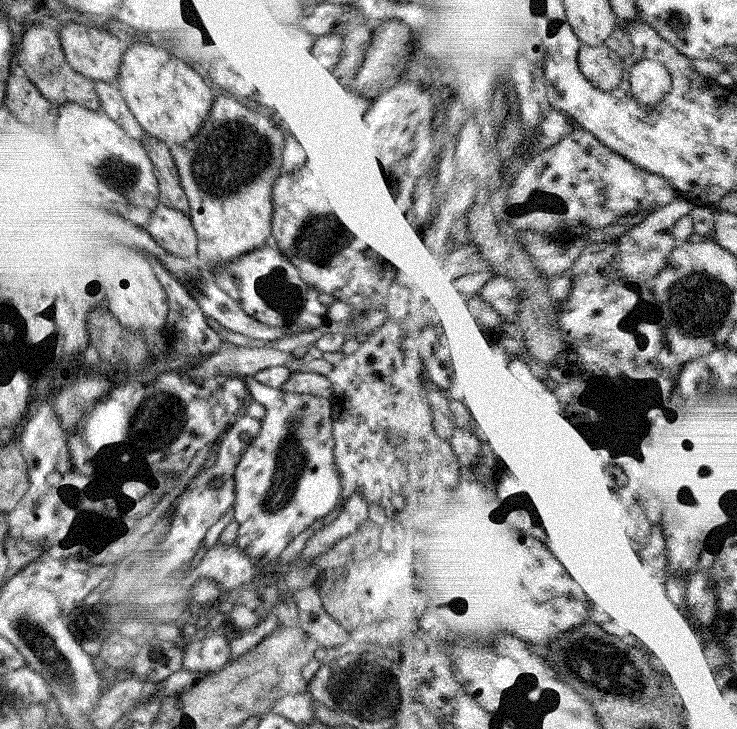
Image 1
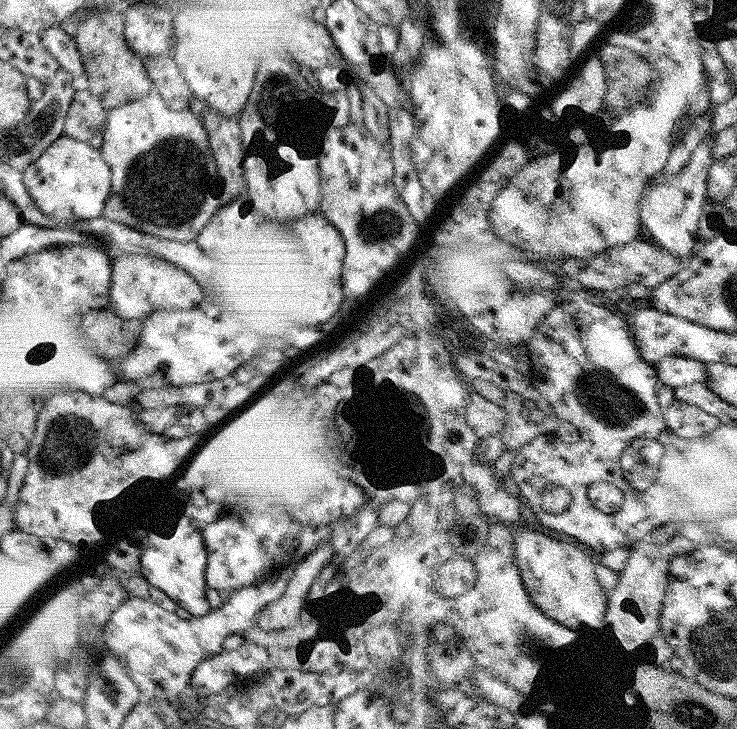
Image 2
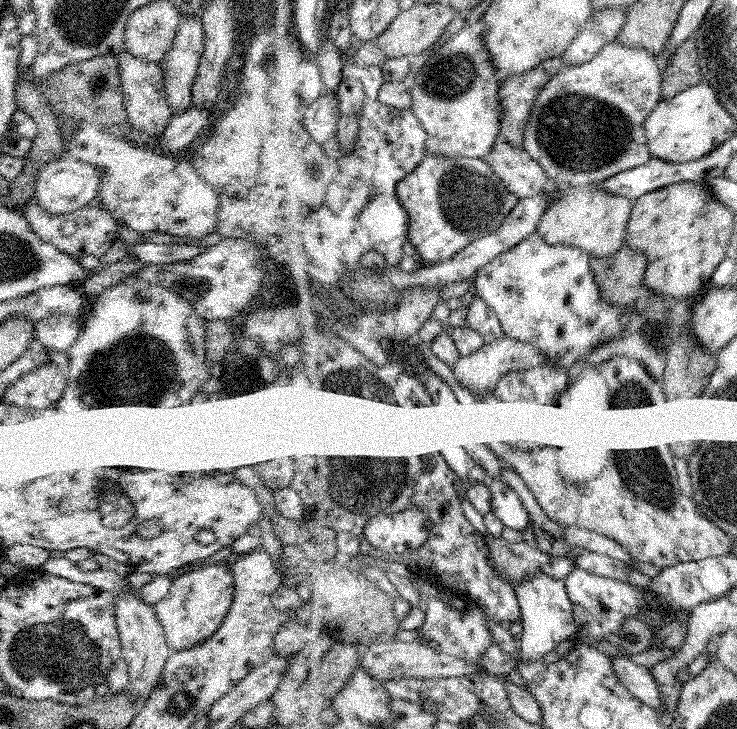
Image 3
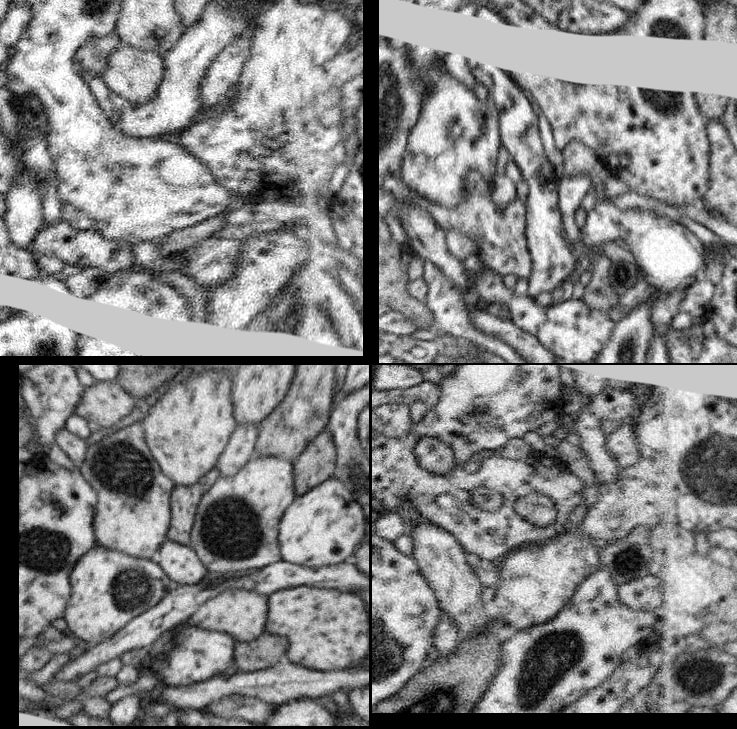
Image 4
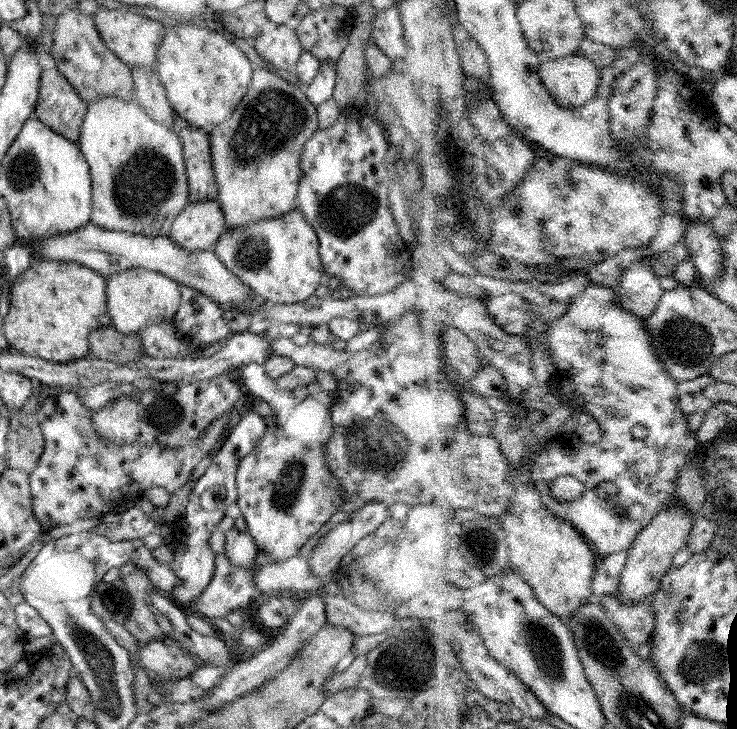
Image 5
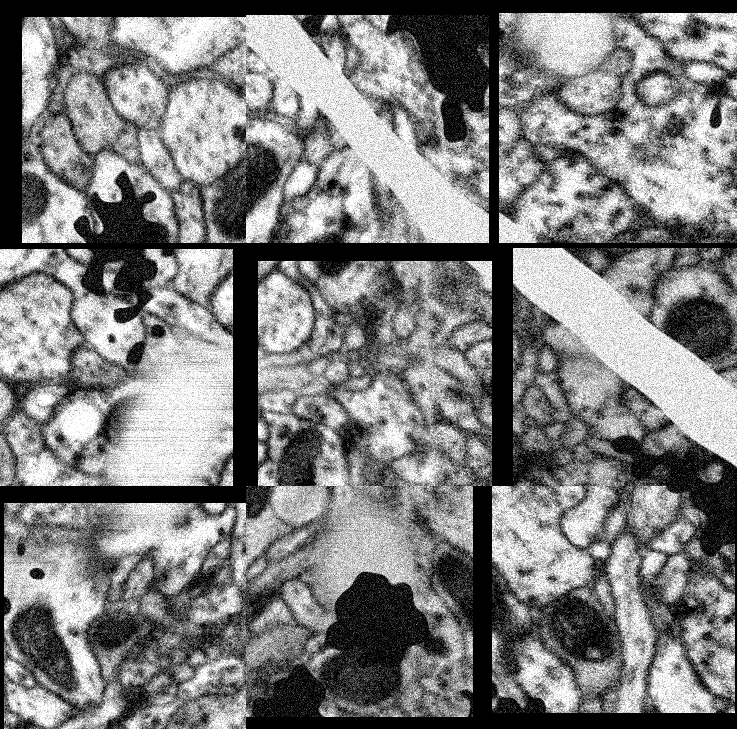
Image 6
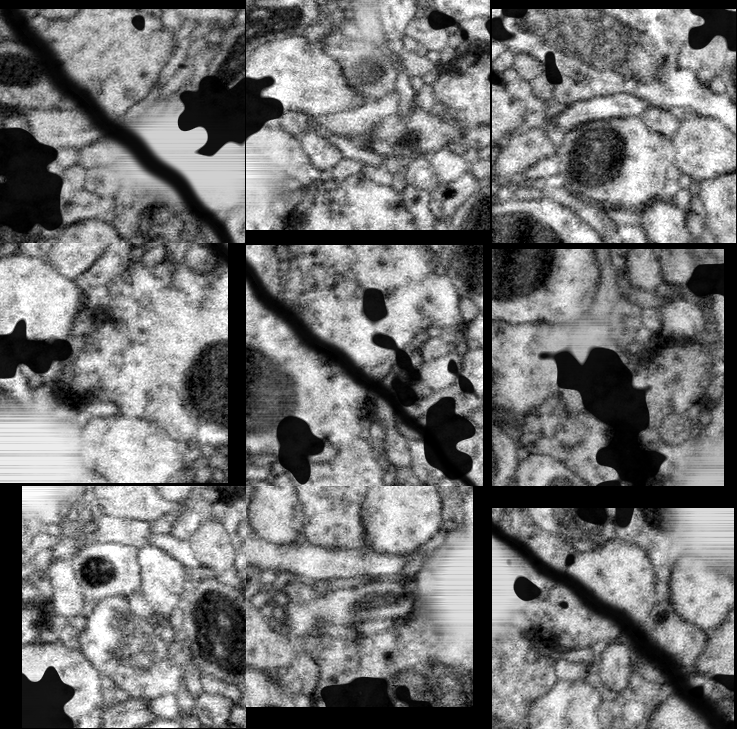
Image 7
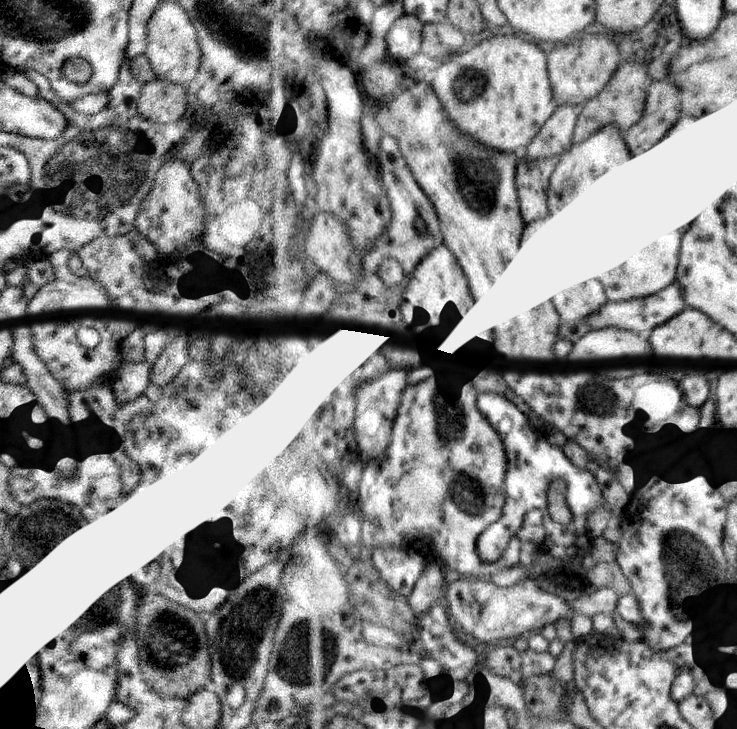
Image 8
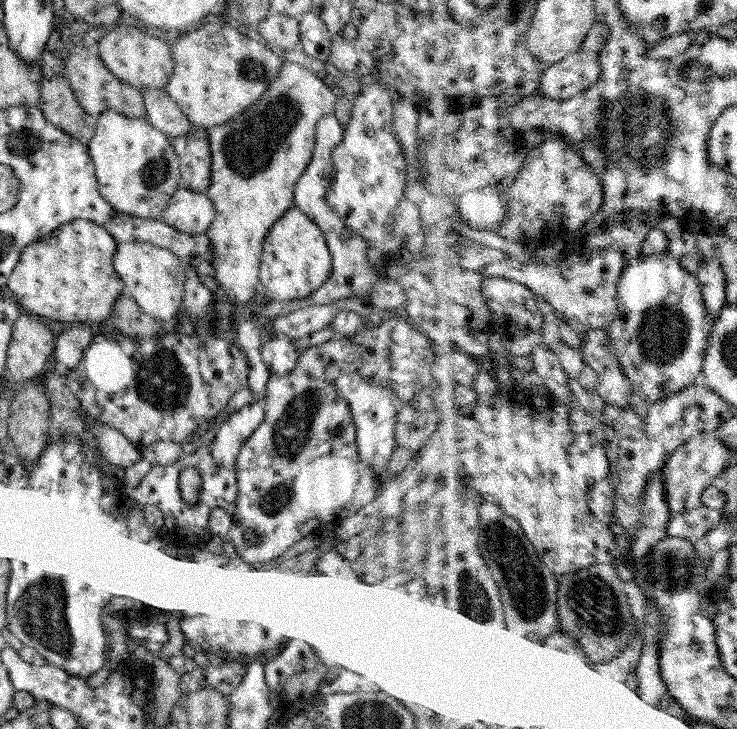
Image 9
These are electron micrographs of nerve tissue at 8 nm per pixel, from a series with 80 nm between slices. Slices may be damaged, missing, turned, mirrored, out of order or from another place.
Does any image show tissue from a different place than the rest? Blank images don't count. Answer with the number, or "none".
7

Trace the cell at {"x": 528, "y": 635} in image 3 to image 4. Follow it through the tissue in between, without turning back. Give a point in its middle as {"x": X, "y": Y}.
{"x": 553, "y": 261}

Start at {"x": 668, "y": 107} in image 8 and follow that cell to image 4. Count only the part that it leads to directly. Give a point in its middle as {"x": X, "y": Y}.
{"x": 315, "y": 466}

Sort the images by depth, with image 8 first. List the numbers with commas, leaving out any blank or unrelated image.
8, 9, 6, 1, 5, 4, 2, 3

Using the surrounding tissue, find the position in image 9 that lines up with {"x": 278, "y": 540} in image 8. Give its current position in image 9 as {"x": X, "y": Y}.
{"x": 486, "y": 487}

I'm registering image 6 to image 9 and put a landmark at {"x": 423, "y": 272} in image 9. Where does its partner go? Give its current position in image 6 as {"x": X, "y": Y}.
{"x": 407, "y": 334}

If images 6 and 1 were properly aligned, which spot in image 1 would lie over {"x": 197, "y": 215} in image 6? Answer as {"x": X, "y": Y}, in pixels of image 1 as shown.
{"x": 171, "y": 179}

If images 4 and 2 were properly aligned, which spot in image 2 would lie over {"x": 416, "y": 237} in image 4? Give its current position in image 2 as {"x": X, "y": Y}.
{"x": 325, "y": 557}

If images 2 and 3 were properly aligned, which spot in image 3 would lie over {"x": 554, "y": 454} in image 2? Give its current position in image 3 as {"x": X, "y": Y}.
{"x": 207, "y": 491}

